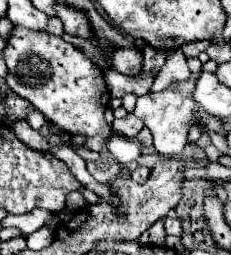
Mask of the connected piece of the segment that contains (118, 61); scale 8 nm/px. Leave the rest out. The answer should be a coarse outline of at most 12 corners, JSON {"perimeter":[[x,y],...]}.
{"perimeter":[[136,47],[112,51],[110,67],[136,75],[142,53]]}

